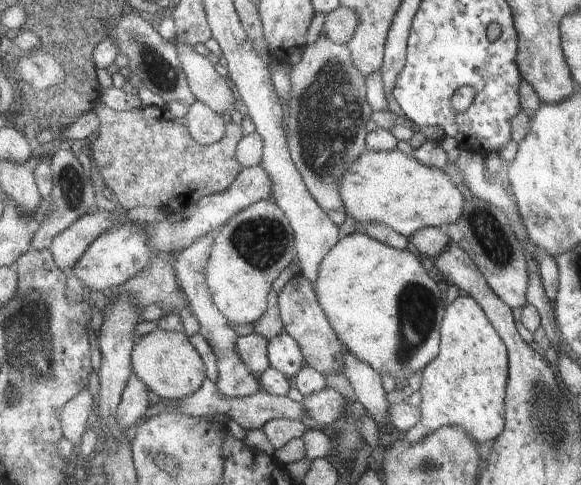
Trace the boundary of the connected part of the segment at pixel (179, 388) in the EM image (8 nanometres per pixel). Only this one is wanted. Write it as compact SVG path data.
M158 329L144 335L132 353L133 371L148 386L154 398L184 400L196 394L207 377L207 364L186 333Z

